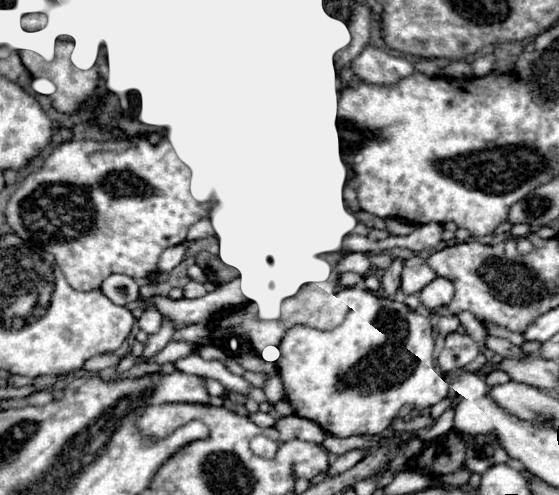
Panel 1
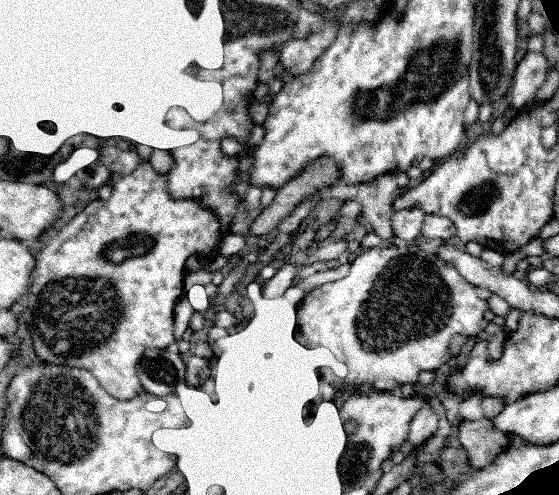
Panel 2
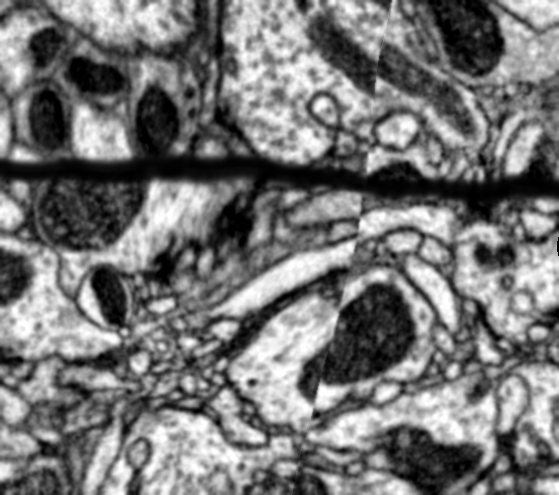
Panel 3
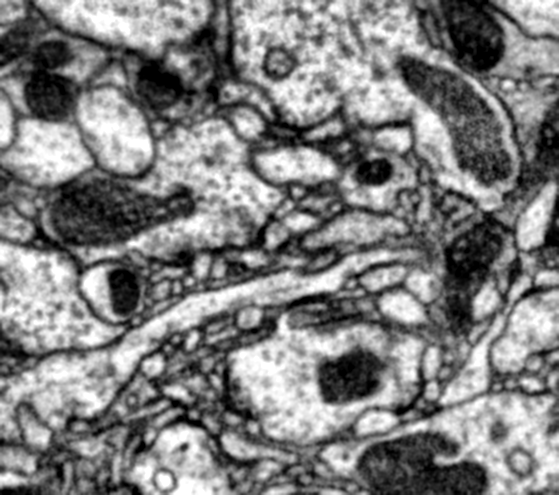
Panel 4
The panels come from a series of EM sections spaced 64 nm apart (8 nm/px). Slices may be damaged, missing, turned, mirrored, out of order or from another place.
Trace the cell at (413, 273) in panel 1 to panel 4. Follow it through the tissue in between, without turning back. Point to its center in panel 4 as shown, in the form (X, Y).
(390, 276)

